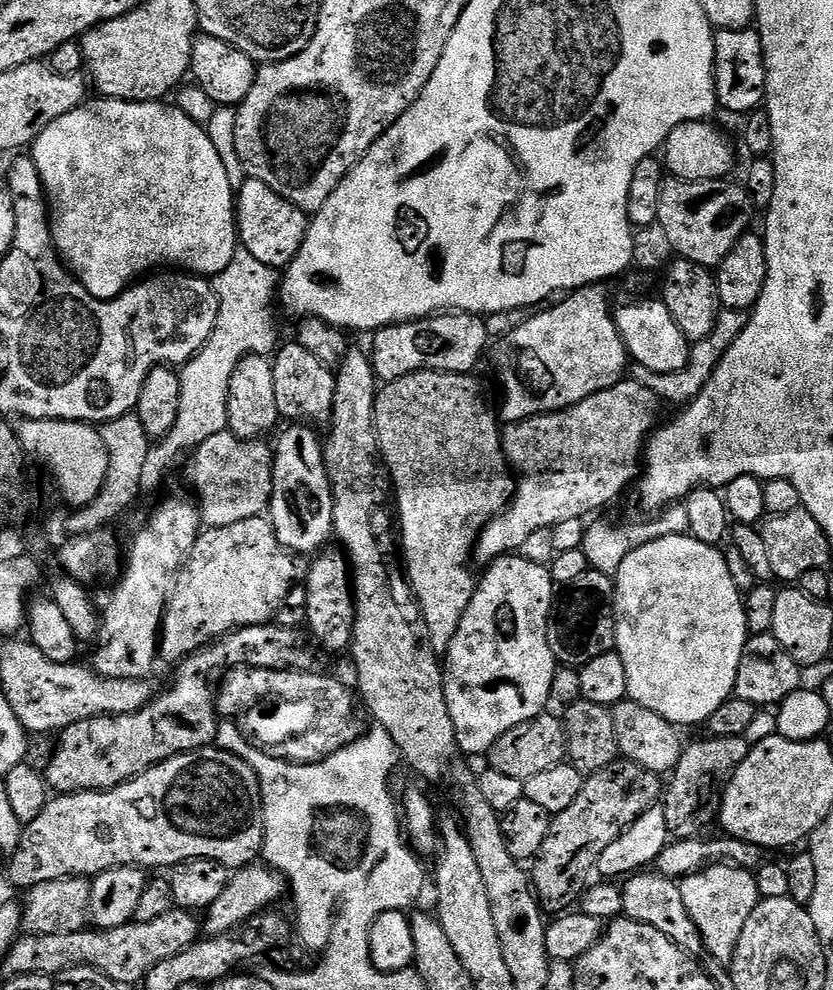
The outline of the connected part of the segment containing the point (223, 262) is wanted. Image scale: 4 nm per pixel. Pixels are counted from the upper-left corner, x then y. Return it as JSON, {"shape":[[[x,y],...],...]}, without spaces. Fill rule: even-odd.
{"shape":[[[100,98],[97,101],[97,104],[89,103],[87,106],[75,108],[70,114],[50,122],[48,132],[52,140],[41,138],[30,146],[32,161],[37,164],[38,174],[44,183],[44,194],[52,221],[52,241],[56,243],[56,251],[59,252],[68,271],[83,284],[95,300],[115,300],[129,285],[153,270],[183,270],[205,278],[214,278],[222,270],[226,270],[226,266],[230,266],[238,251],[234,186],[226,174],[222,158],[218,158],[218,150],[214,150],[214,142],[210,142],[207,131],[201,125],[199,128],[186,113],[179,112],[176,108],[167,108],[167,103],[164,102],[138,104],[107,98]]]}

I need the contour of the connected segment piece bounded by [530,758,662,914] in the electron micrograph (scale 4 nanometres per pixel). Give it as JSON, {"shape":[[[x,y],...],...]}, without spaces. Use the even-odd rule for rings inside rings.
{"shape":[[[618,758],[610,766],[591,773],[574,803],[553,815],[550,834],[546,834],[542,850],[531,861],[530,884],[541,909],[552,911],[552,914],[571,909],[575,905],[572,903],[583,897],[589,883],[588,875],[593,875],[598,858],[602,858],[602,850],[606,850],[606,846],[635,820],[642,818],[646,810],[657,807],[661,800],[661,777],[629,760]]]}

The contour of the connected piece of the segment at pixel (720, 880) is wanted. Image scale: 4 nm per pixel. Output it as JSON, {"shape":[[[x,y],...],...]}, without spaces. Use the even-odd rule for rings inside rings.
{"shape":[[[712,864],[684,877],[679,886],[682,902],[686,902],[686,910],[702,934],[705,953],[712,955],[715,963],[731,965],[738,938],[742,938],[742,926],[746,926],[746,918],[754,914],[762,899],[757,877],[749,869],[735,868],[733,864]]]}

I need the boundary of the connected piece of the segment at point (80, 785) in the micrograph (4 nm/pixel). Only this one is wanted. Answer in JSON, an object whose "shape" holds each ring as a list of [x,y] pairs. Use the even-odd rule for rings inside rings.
{"shape":[[[276,622],[238,628],[234,632],[229,632],[227,636],[220,637],[180,664],[180,673],[177,674],[176,681],[169,686],[168,693],[160,701],[157,699],[140,712],[128,715],[92,717],[60,732],[58,736],[60,745],[57,746],[48,768],[46,767],[46,779],[49,785],[60,794],[105,792],[108,788],[117,788],[119,784],[128,783],[129,780],[148,772],[165,760],[181,756],[183,752],[197,752],[200,748],[215,745],[218,727],[217,693],[208,685],[208,676],[214,675],[215,672],[220,674],[225,670],[242,667],[307,672],[313,667],[311,647],[313,648],[313,645],[303,631],[285,628]]]}

